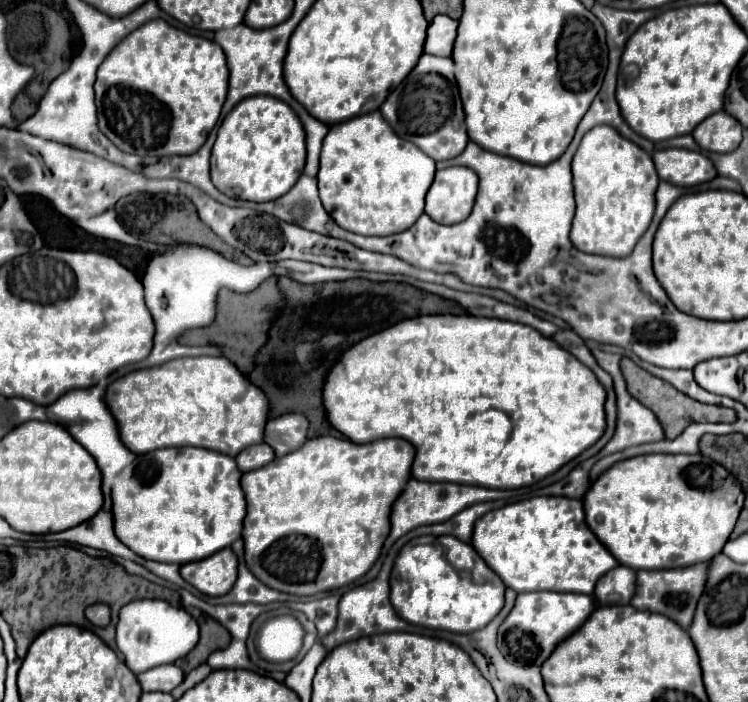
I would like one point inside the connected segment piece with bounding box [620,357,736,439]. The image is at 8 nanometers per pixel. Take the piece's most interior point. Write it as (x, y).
(675, 411)

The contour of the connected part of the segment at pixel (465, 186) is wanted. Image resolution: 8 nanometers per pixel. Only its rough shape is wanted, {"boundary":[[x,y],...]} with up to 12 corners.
{"boundary":[[468,167],[436,171],[426,213],[444,225],[464,221],[478,177]]}

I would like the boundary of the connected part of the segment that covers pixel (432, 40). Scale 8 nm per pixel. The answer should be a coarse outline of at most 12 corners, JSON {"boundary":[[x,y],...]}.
{"boundary":[[434,17],[424,53],[450,57],[458,21]]}

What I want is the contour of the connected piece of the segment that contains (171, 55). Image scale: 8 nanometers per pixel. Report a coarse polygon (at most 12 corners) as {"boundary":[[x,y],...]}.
{"boundary":[[148,21],[98,67],[122,151],[190,155],[228,91],[222,47]]}

